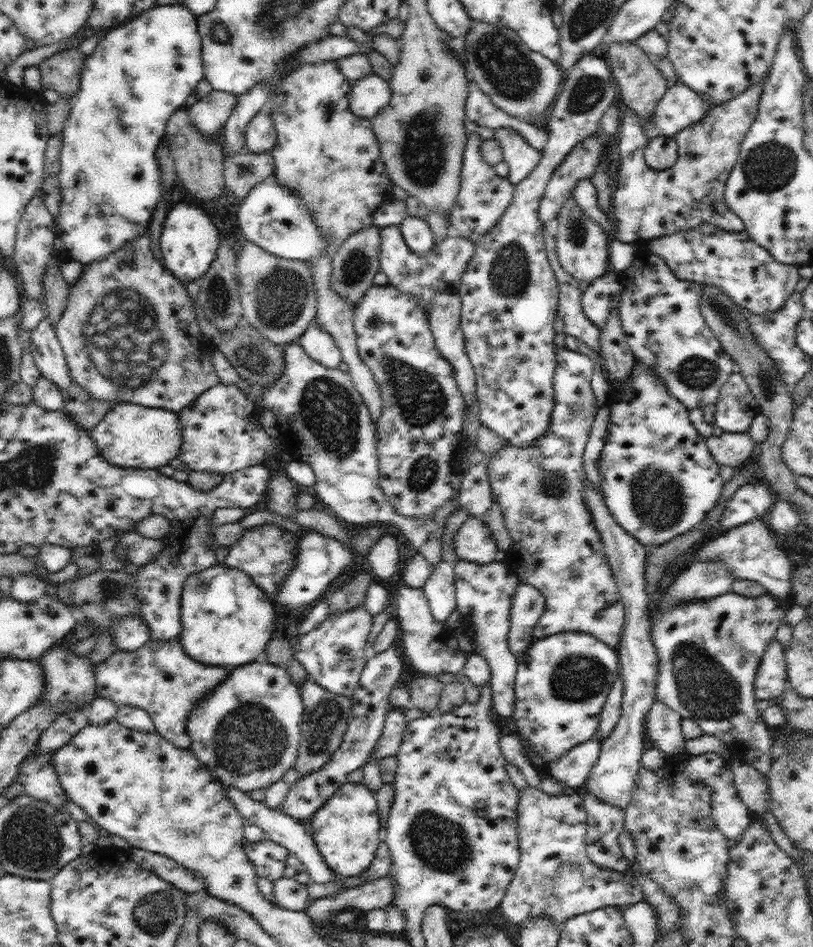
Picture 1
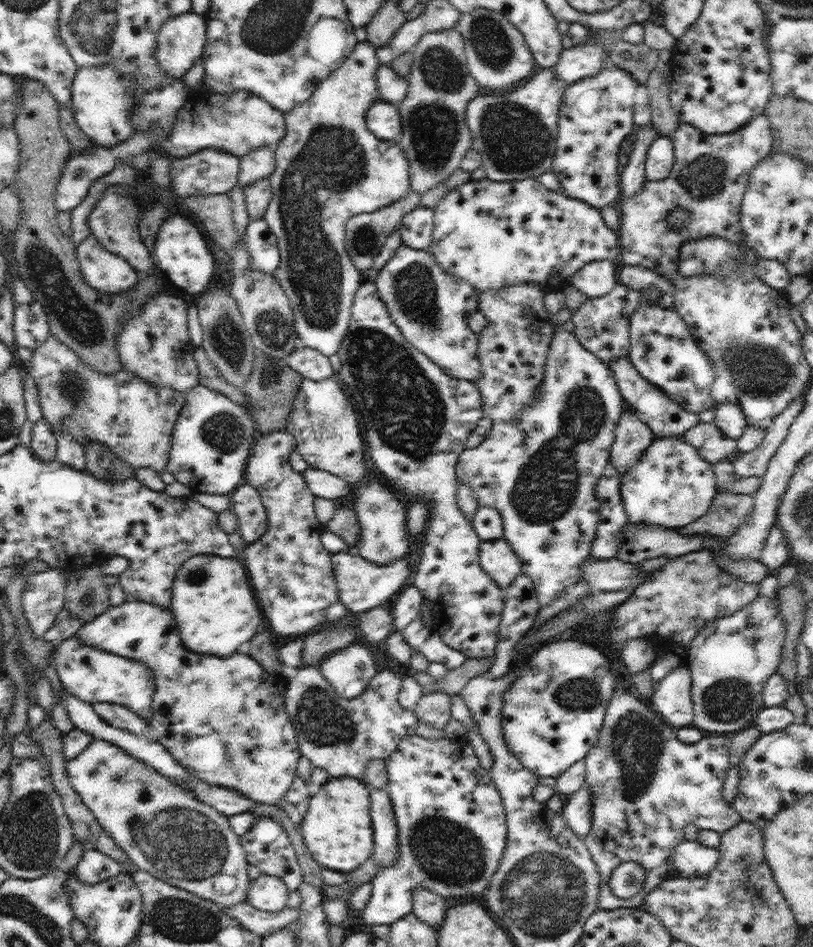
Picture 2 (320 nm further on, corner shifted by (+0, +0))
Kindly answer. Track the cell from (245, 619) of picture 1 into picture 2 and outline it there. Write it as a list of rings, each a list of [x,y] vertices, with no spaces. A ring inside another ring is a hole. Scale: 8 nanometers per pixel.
[[[190,557],[176,573],[171,588],[170,610],[183,645],[197,653],[226,656],[236,652],[242,642],[248,642],[264,620],[250,586],[250,576],[238,557]]]

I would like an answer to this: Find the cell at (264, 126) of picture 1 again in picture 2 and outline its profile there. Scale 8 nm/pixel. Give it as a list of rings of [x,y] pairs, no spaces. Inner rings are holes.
[[[261,146],[239,158],[238,184],[248,186],[259,178],[269,178],[275,171],[275,150]]]

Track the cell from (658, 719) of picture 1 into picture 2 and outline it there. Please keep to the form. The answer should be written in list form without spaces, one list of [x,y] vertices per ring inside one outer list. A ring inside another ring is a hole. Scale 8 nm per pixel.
[[[680,664],[676,668],[665,672],[665,677],[662,682],[658,682],[655,692],[648,702],[656,712],[663,716],[668,724],[688,727],[691,726],[694,718],[691,689],[691,672],[686,664]]]

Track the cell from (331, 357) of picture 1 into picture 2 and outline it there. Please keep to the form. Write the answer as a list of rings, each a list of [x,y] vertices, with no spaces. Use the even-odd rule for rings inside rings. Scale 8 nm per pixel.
[[[298,345],[285,361],[303,378],[310,378],[316,382],[337,376],[333,371],[329,356],[309,346]]]

